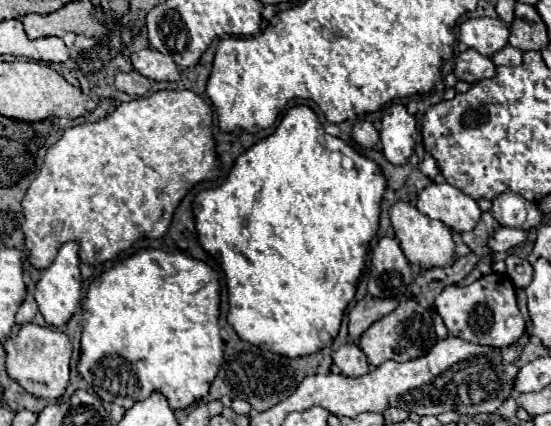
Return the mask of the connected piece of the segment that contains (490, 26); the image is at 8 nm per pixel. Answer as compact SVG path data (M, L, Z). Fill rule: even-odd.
M468 18L460 24L460 42L478 50L484 56L492 56L508 44L510 30L500 18Z

